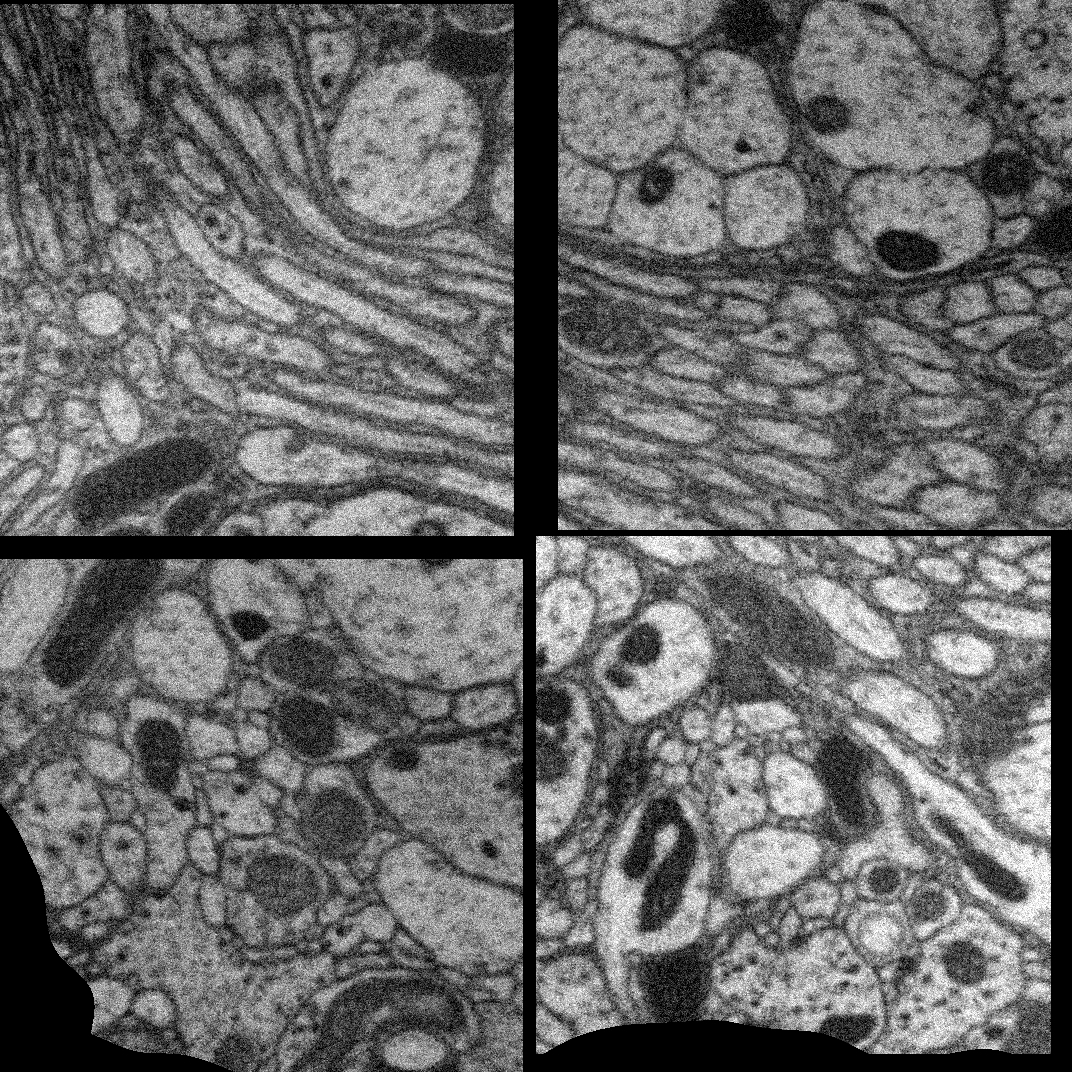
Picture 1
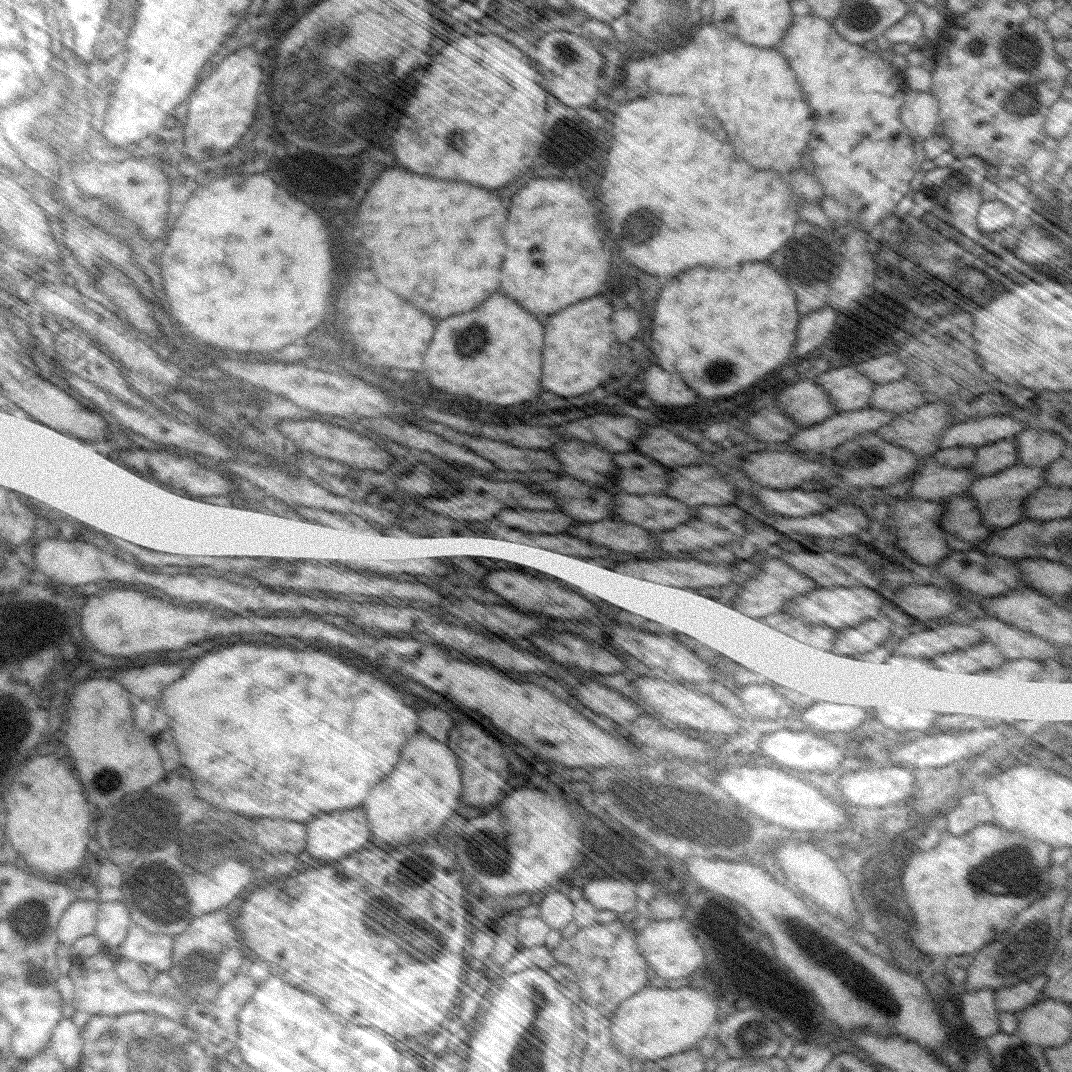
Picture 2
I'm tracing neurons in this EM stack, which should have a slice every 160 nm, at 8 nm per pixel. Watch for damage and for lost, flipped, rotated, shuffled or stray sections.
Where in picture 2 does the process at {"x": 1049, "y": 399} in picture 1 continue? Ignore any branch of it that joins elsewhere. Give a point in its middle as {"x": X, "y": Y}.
{"x": 932, "y": 482}

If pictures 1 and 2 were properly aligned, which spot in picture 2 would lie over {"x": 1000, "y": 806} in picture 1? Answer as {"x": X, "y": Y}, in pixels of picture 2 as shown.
{"x": 879, "y": 937}

